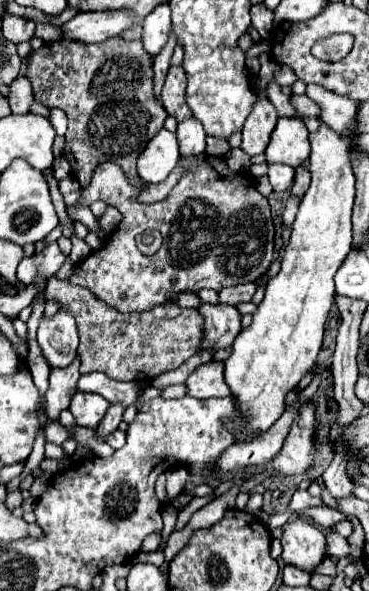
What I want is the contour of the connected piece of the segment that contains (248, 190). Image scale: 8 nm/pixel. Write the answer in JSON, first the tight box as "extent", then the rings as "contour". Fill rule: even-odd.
{"extent":[69,158,275,314],"contour":[[[181,158],[179,164],[193,166],[193,170],[179,180],[179,184],[163,202],[151,206],[143,206],[135,200],[135,196],[139,196],[139,190],[129,184],[125,172],[117,164],[105,162],[95,170],[89,186],[83,188],[83,196],[77,204],[105,200],[123,214],[123,220],[115,228],[113,236],[109,236],[109,242],[103,246],[103,250],[95,254],[95,258],[81,260],[81,266],[75,268],[69,282],[89,288],[93,296],[97,296],[99,300],[123,314],[137,314],[153,306],[167,304],[175,300],[175,296],[181,292],[199,292],[203,288],[213,288],[219,292],[227,286],[255,282],[259,276],[267,272],[275,254],[275,226],[269,202],[255,190],[253,180],[249,176],[233,176],[227,168],[225,158]],[[145,230],[161,230],[163,234],[163,246],[153,256],[143,256],[135,246],[135,236]]]}

